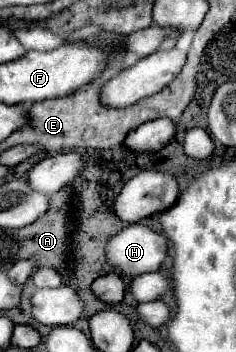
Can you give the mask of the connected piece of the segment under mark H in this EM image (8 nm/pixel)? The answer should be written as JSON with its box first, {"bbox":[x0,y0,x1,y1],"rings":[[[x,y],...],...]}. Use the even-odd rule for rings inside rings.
{"bbox":[105,225,167,277],"rings":[[[127,225],[107,241],[105,259],[127,277],[157,271],[167,257],[167,239],[145,225]]]}

